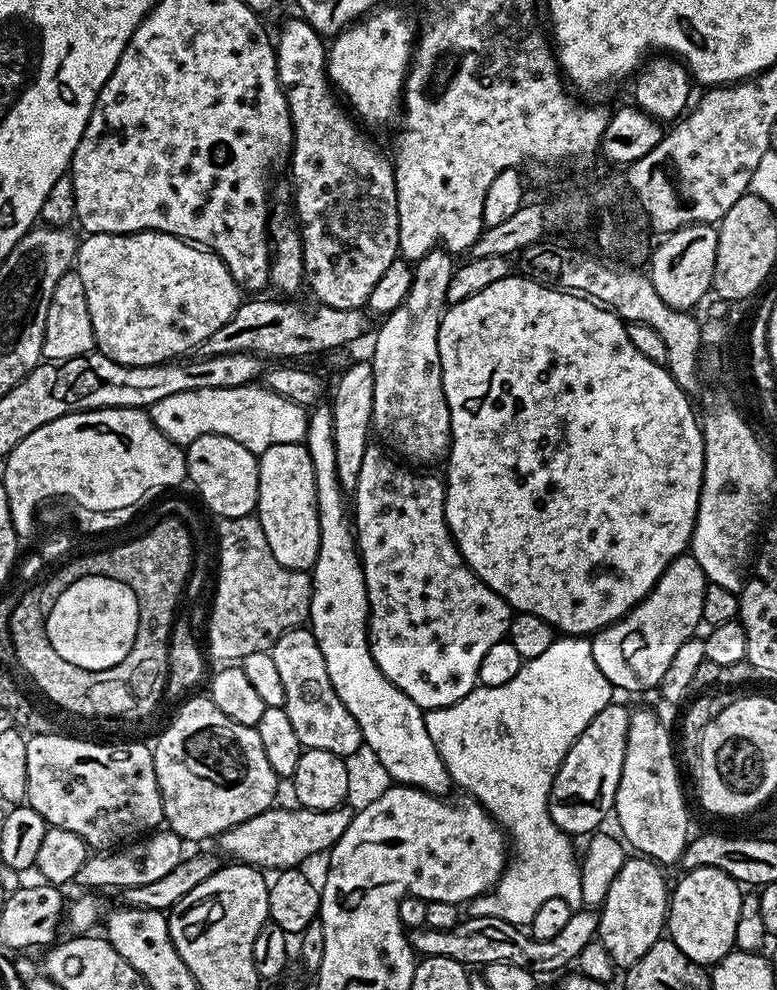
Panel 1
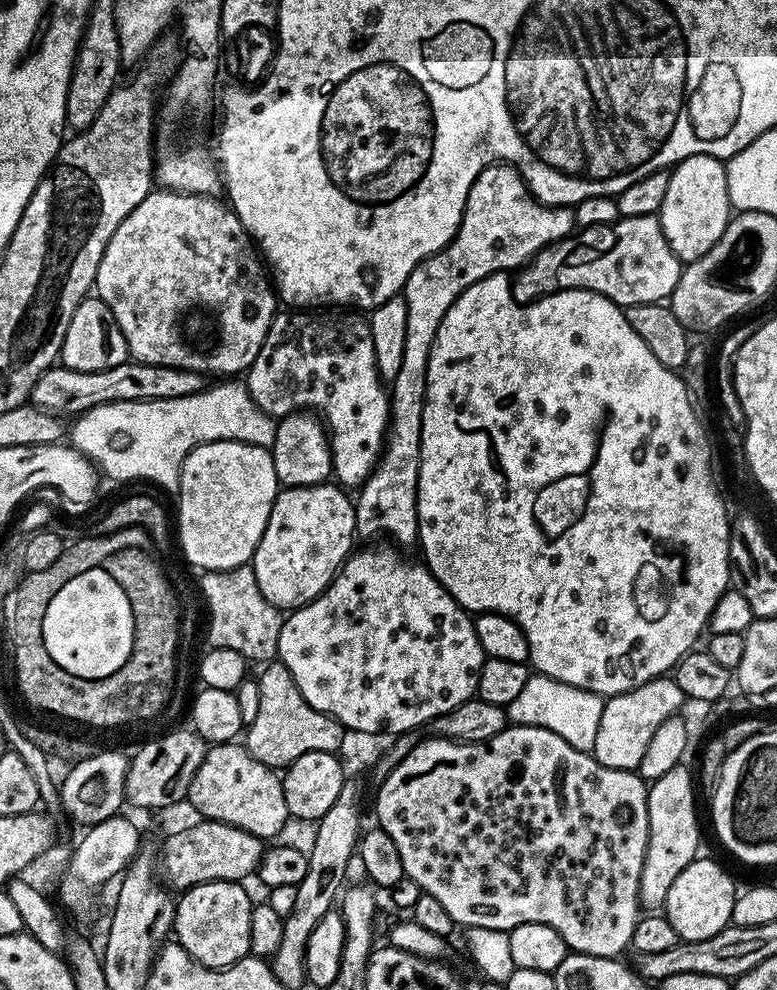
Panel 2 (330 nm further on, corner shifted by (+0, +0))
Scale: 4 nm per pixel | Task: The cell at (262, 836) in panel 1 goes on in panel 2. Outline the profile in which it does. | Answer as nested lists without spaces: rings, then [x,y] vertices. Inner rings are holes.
[[[203,820],[198,826],[165,837],[163,842],[160,868],[166,876],[165,883],[178,892],[185,892],[194,885],[208,881],[245,881],[250,874],[257,873],[266,851],[265,843],[260,837],[226,823],[218,823],[217,820]]]

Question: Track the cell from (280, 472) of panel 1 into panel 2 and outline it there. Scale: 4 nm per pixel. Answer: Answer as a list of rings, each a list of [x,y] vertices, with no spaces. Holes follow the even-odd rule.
[[[339,483],[281,487],[270,510],[270,522],[266,522],[262,542],[258,542],[256,553],[250,561],[254,578],[258,578],[258,590],[262,590],[266,602],[270,602],[275,608],[301,608],[326,591],[336,571],[343,566],[353,551],[352,540],[356,539],[356,505],[353,497]]]

